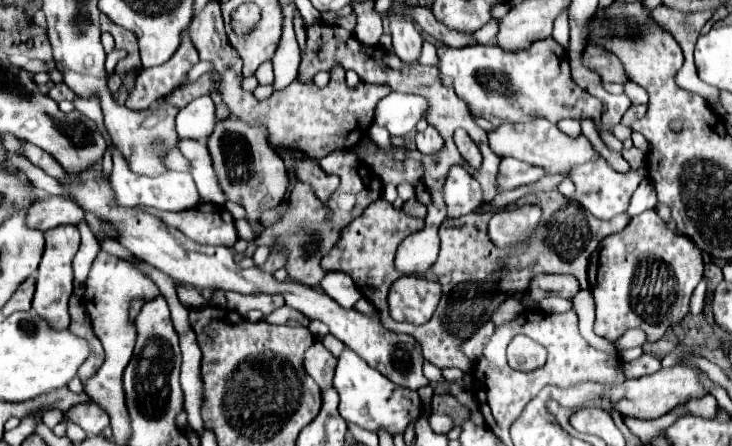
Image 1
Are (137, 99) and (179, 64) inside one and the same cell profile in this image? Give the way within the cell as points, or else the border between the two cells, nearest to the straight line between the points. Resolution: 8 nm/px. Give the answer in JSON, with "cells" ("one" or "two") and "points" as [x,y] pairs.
{"cells":"one","points":[[139,84]]}

